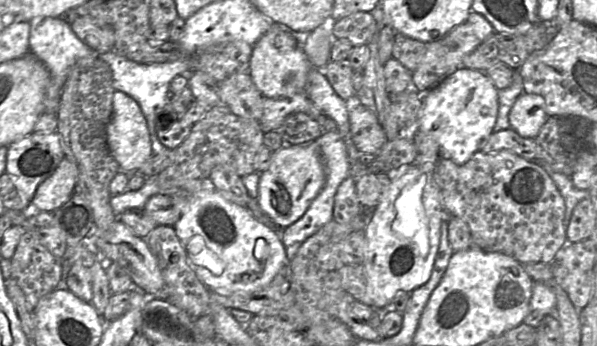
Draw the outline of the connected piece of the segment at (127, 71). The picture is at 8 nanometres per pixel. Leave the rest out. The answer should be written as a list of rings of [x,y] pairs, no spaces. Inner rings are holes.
[[[92,49],[92,51],[93,51],[93,52],[96,52],[96,53],[99,55],[99,57],[100,57],[101,59],[103,59],[106,63],[108,63],[108,65],[110,66],[111,71],[112,71],[112,75],[113,75],[113,86],[114,86],[115,90],[122,91],[122,92],[124,92],[124,93],[130,95],[131,97],[133,97],[133,98],[139,103],[139,105],[140,105],[140,107],[141,107],[141,110],[142,110],[142,112],[143,112],[143,114],[144,114],[144,117],[145,117],[145,119],[146,119],[146,122],[147,122],[147,126],[148,126],[148,130],[149,130],[149,134],[150,134],[150,140],[151,140],[151,146],[152,146],[152,152],[153,152],[153,154],[156,155],[156,154],[159,154],[159,153],[164,152],[165,150],[167,150],[167,147],[165,147],[165,146],[160,142],[160,140],[158,139],[158,136],[157,136],[157,133],[156,133],[155,124],[156,124],[157,109],[159,109],[159,108],[160,108],[163,104],[165,104],[165,103],[168,101],[168,99],[169,99],[169,94],[170,94],[170,93],[169,93],[169,85],[170,85],[170,82],[172,81],[172,79],[173,79],[174,77],[176,77],[175,69],[173,69],[171,66],[165,66],[165,65],[167,65],[167,64],[163,64],[163,63],[140,64],[140,63],[137,63],[137,62],[135,62],[135,61],[132,61],[132,60],[128,59],[125,55],[121,55],[121,54],[119,54],[119,53],[113,51],[113,50],[112,50],[112,51],[108,51],[108,52],[97,52],[97,51],[95,51],[95,50]]]

